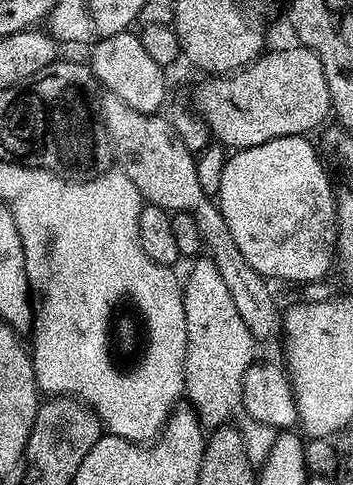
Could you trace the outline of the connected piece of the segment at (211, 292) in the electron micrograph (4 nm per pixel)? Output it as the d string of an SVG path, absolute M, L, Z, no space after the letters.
M199 256L190 263L191 271L182 283L185 304L185 332L187 355L183 388L186 401L199 415L199 421L207 428L233 424L245 440L245 452L249 452L249 464L261 468L269 456L277 437L277 430L269 424L259 423L244 413L242 386L246 370L256 361L254 338L241 318L217 266L209 256Z

